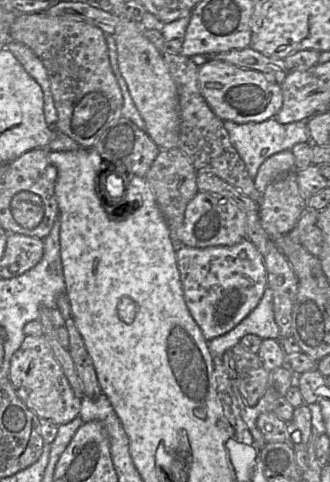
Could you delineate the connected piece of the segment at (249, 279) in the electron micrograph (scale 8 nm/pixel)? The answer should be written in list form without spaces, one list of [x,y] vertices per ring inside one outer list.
[[[248,238],[233,246],[177,246],[176,257],[187,308],[207,341],[236,327],[258,305],[267,287],[262,254]]]

